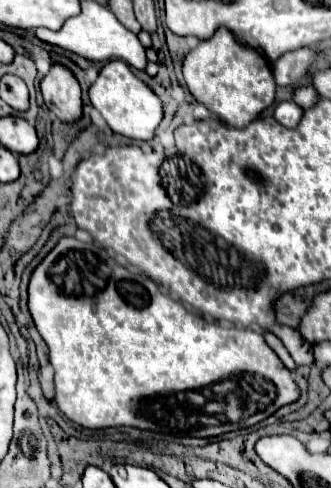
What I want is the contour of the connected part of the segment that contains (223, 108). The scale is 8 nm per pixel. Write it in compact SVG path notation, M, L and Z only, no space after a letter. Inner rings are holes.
M218 28L212 38L202 40L184 58L184 80L188 90L216 118L232 124L234 128L248 126L274 102L276 80L272 76L270 62L254 50L256 48L248 48L248 44L240 44L228 28Z

